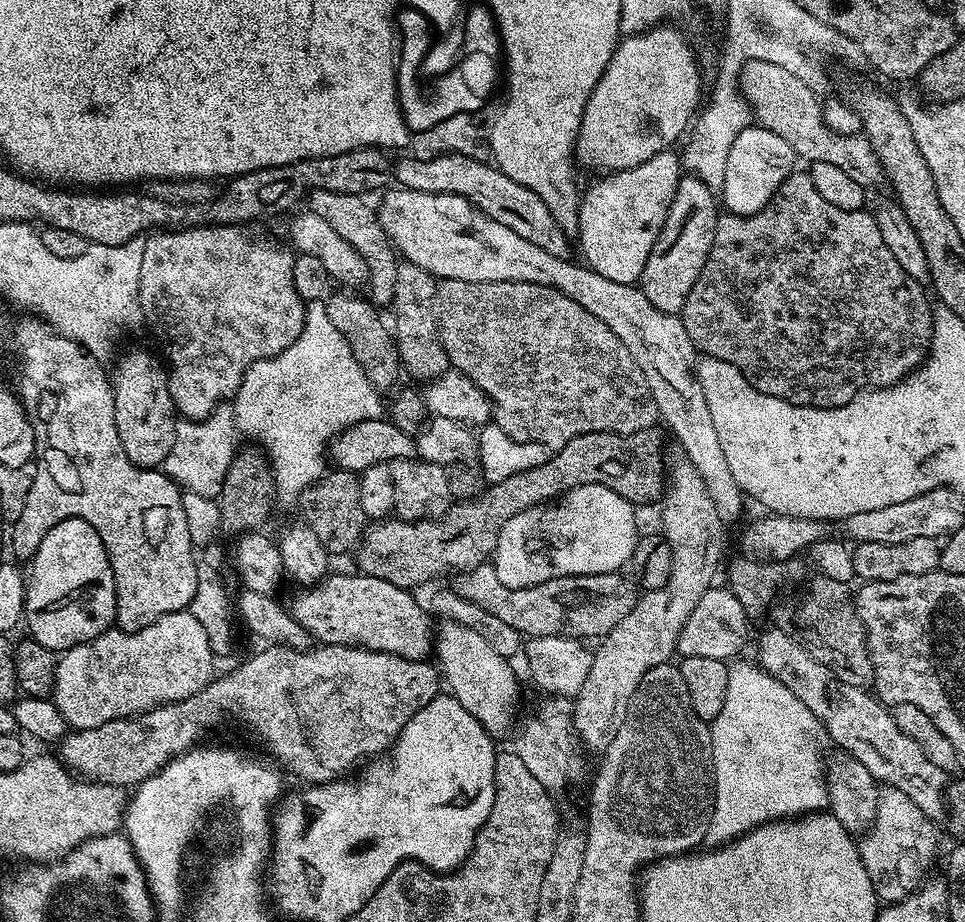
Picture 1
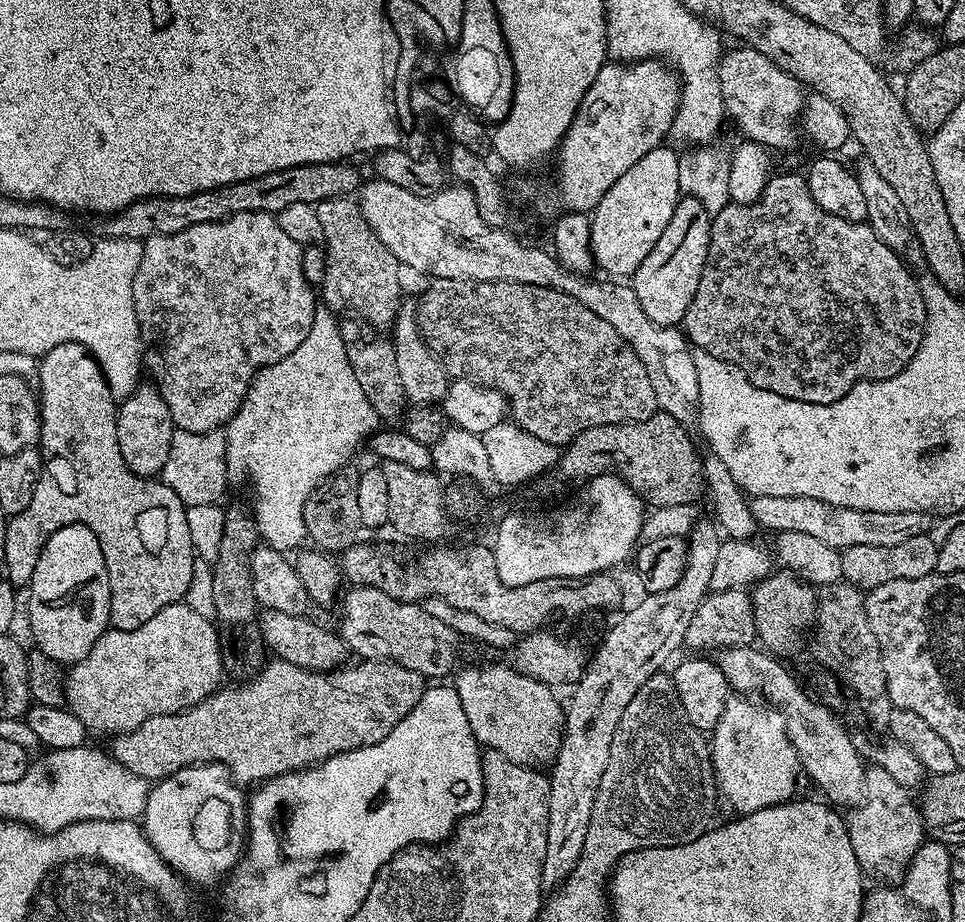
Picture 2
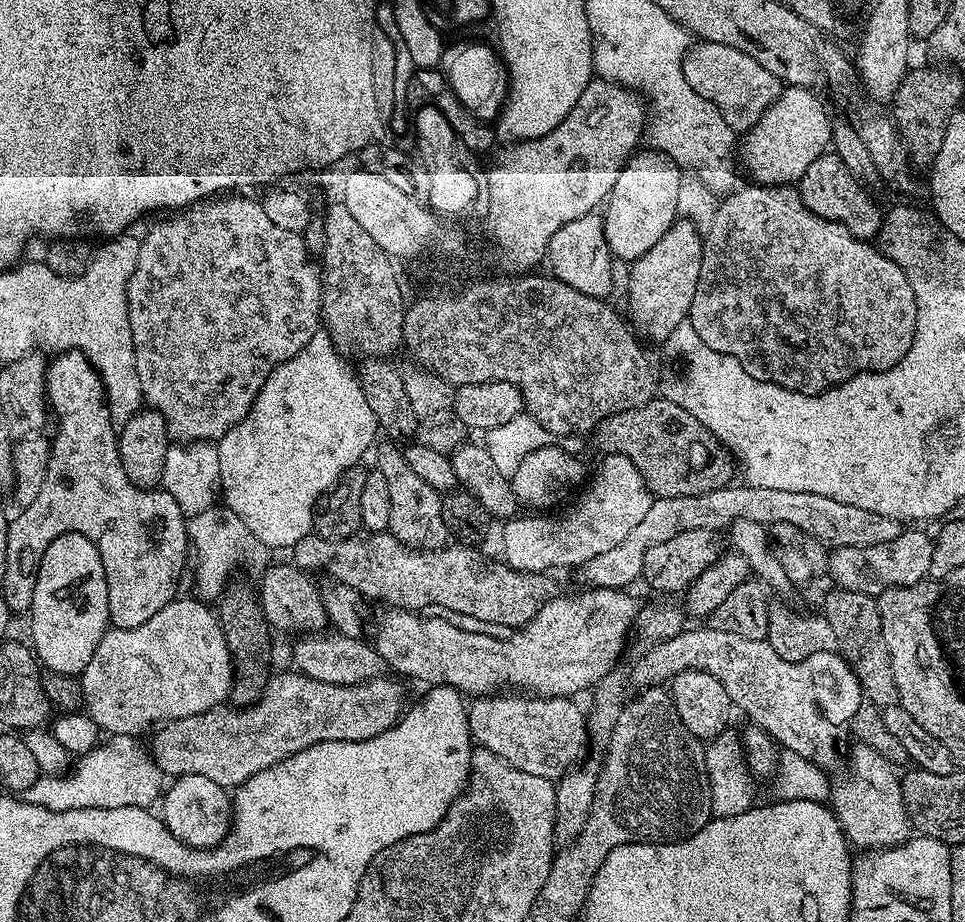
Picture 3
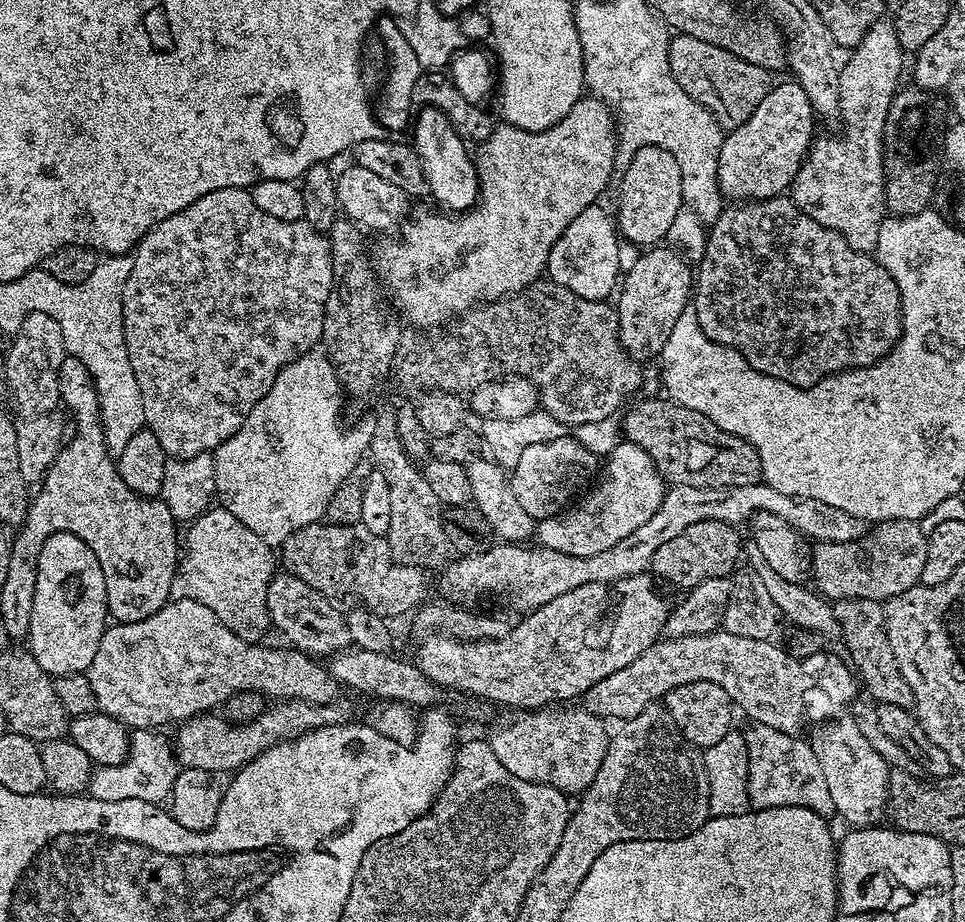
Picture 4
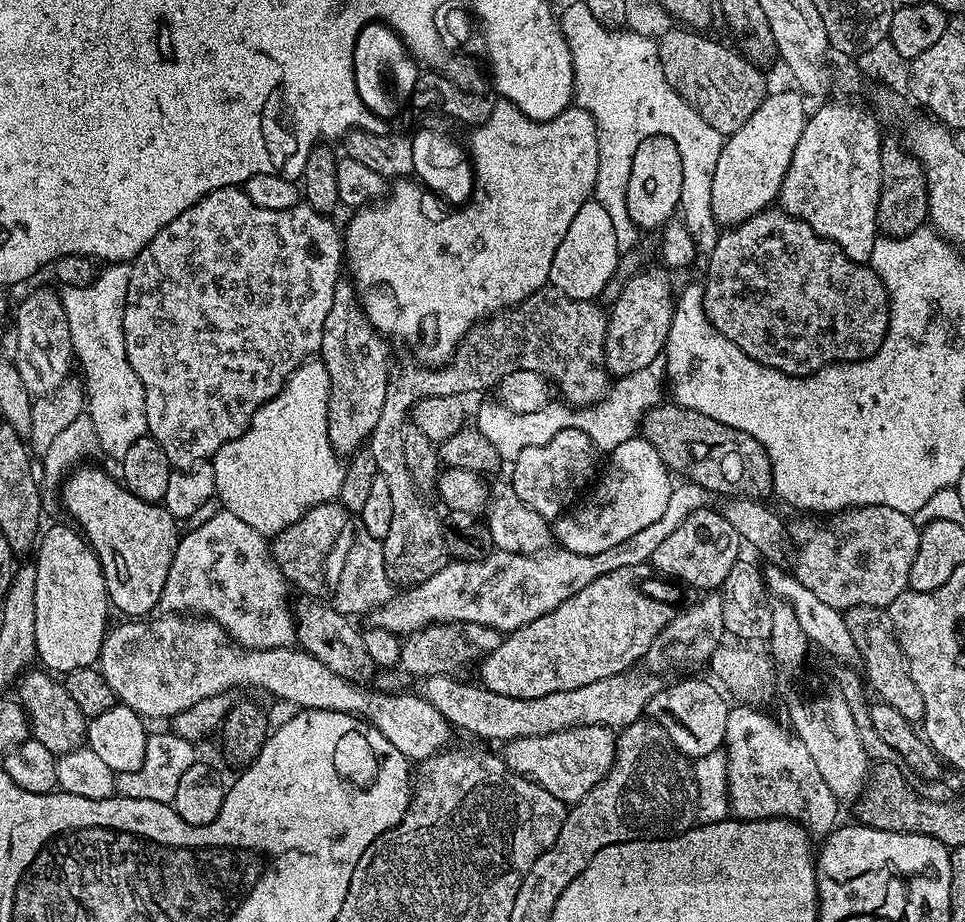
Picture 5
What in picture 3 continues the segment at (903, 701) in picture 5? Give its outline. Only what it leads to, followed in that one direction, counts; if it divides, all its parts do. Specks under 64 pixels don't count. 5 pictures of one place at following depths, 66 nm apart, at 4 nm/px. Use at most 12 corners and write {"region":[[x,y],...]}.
{"region":[[833,587],[822,615],[879,706],[900,695],[876,597]]}

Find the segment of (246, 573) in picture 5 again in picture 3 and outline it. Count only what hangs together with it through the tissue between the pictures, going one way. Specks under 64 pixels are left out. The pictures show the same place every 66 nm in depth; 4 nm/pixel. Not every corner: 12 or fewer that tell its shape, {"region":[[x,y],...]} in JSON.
{"region":[[234,510],[187,521],[197,593],[215,601],[261,542]]}

